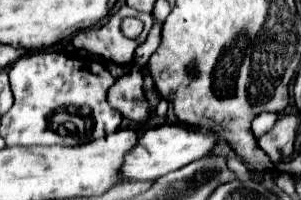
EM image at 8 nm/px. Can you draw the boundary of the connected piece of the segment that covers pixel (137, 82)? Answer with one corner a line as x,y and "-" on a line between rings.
135,67
131,69
131,73
115,81
107,99
117,111
121,111
123,117
131,121
141,123
141,121
147,121
151,115
151,107
143,93
143,77
141,77
141,71

